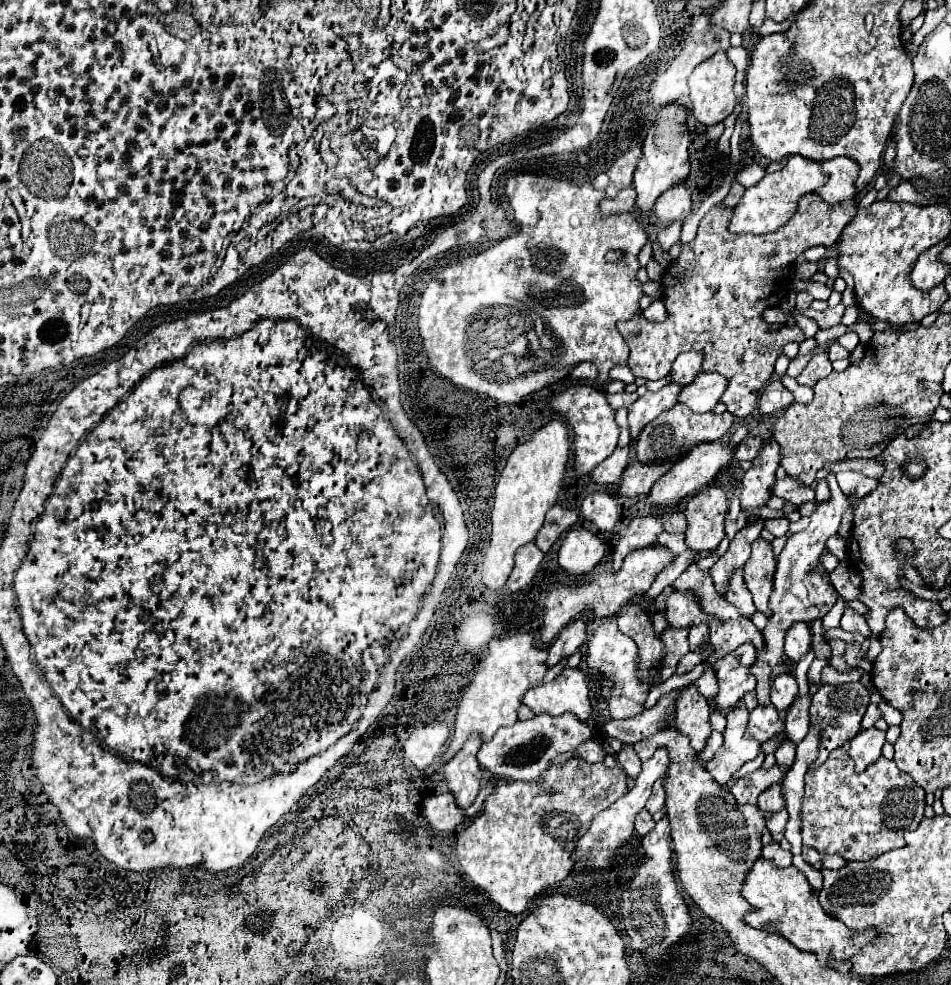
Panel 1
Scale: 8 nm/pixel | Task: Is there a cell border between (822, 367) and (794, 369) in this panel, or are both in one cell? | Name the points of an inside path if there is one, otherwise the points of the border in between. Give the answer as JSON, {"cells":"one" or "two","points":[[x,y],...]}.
{"cells":"two","points":[[796,378],[797,375],[799,375],[799,373],[801,373],[801,371],[805,369],[806,364],[812,359],[813,354]]}

